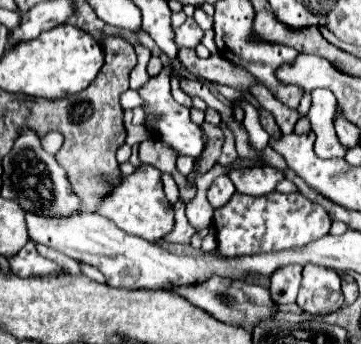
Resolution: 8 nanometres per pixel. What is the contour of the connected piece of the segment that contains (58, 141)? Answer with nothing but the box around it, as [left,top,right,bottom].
[42,131,62,155]

